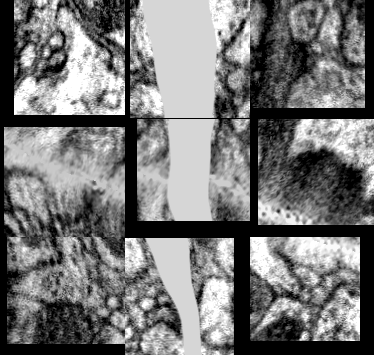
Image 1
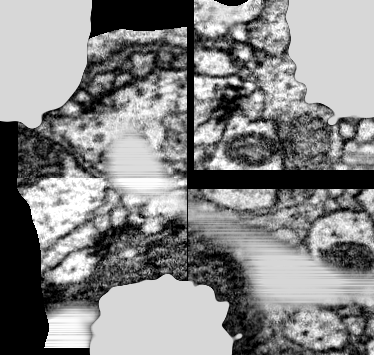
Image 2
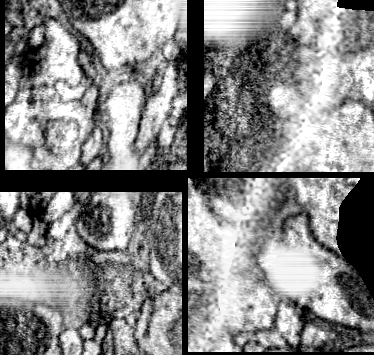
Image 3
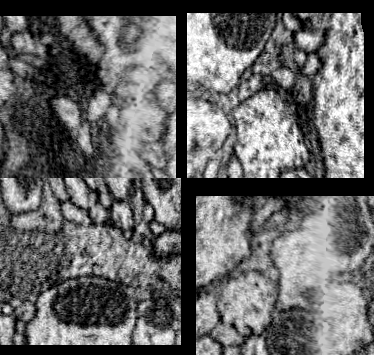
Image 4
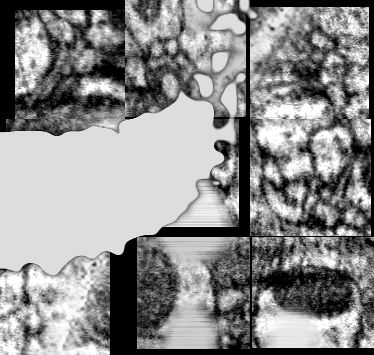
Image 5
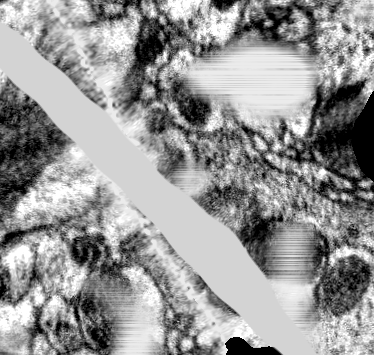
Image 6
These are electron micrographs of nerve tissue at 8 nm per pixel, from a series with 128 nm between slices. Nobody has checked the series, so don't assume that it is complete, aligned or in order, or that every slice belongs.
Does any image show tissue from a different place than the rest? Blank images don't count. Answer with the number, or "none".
none

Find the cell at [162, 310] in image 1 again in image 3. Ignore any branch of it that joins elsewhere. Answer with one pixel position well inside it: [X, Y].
[123, 341]

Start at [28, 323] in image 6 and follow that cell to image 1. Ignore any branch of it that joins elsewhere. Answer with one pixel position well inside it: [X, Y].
[342, 325]

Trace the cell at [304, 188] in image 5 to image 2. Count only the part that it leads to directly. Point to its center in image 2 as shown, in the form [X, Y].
[211, 132]

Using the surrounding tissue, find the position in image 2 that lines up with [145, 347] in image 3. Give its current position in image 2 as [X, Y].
[359, 215]

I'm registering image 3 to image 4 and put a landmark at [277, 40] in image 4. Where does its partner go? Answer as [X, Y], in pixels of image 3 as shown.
[54, 15]

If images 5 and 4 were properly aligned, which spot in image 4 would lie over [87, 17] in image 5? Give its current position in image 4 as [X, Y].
[35, 47]

